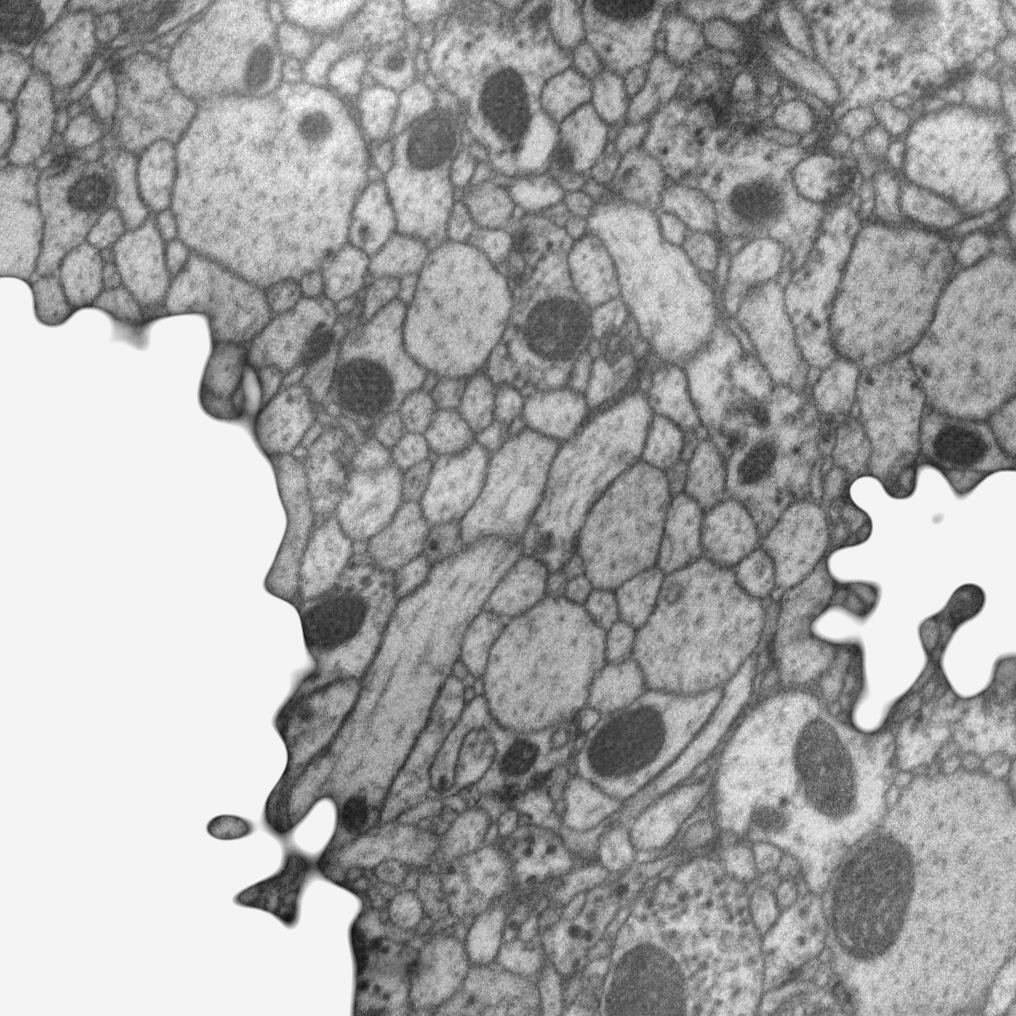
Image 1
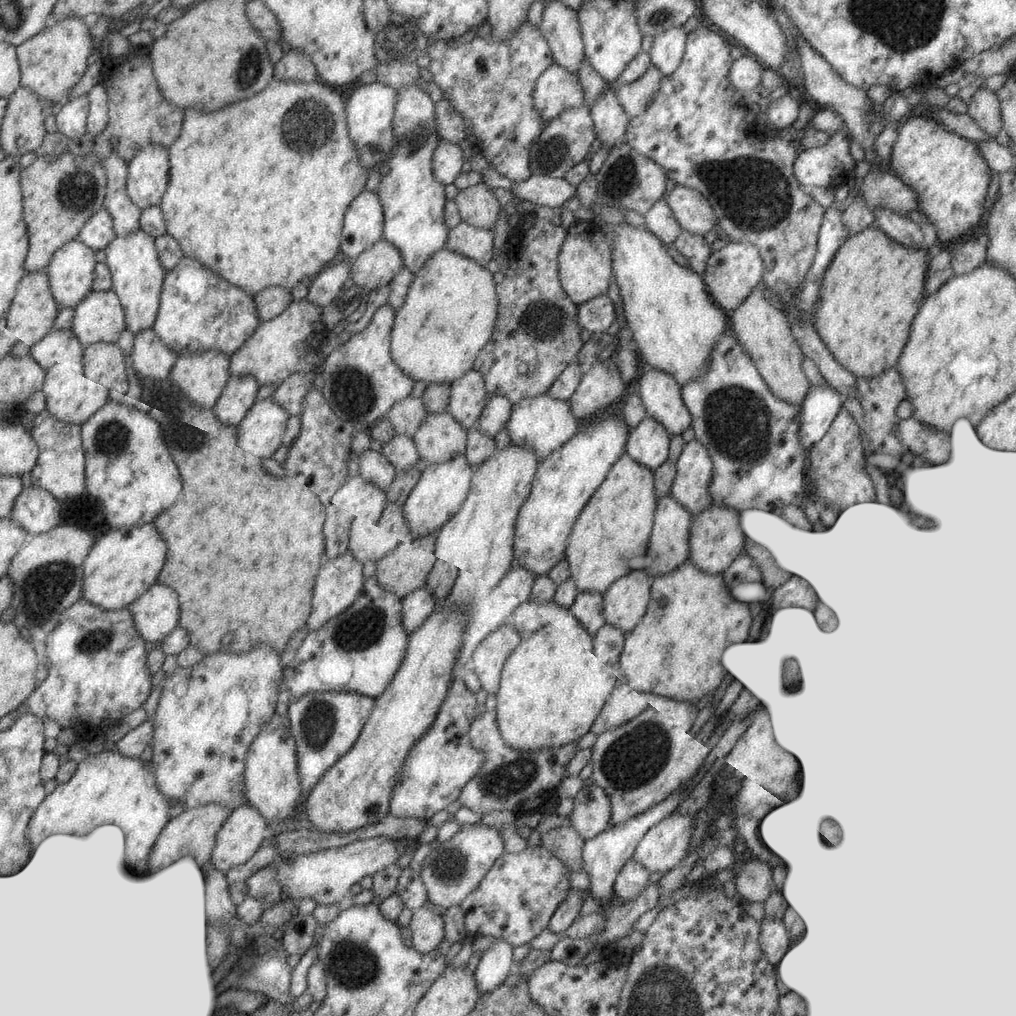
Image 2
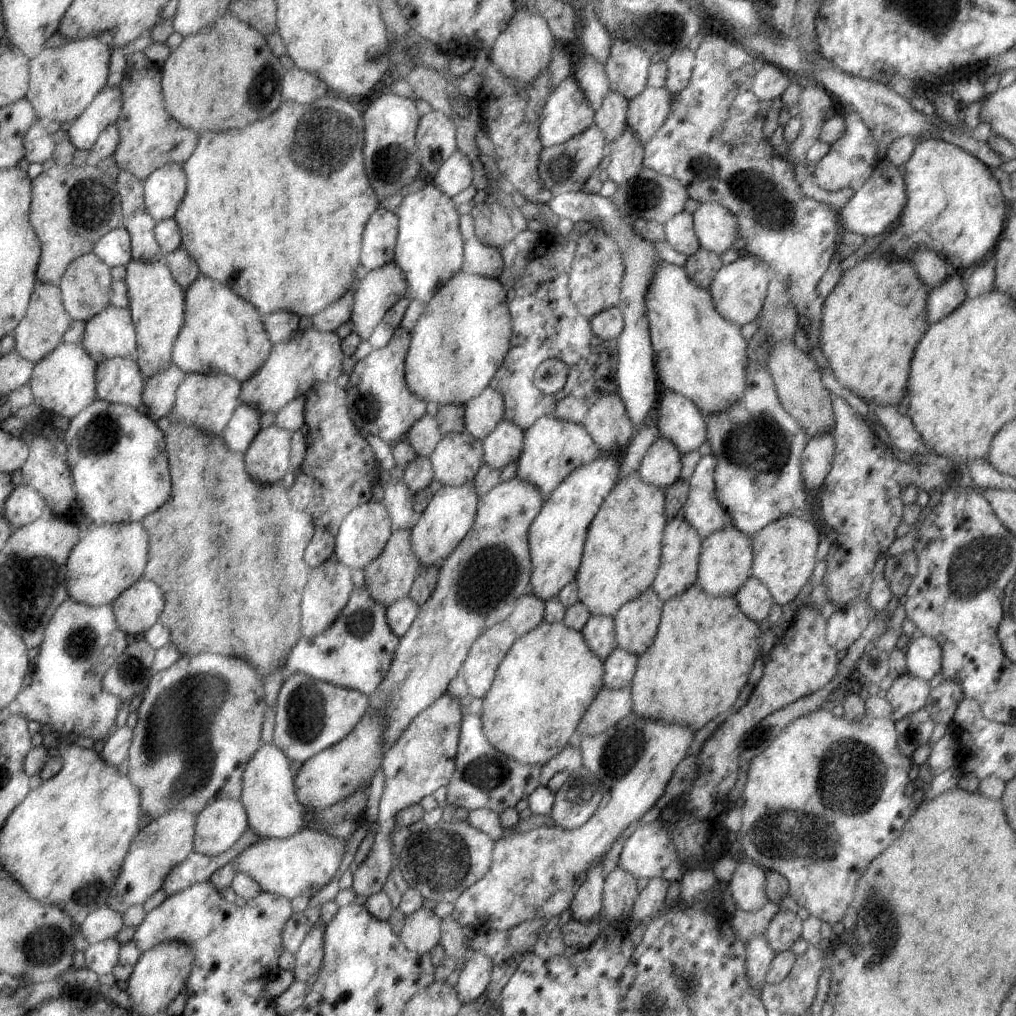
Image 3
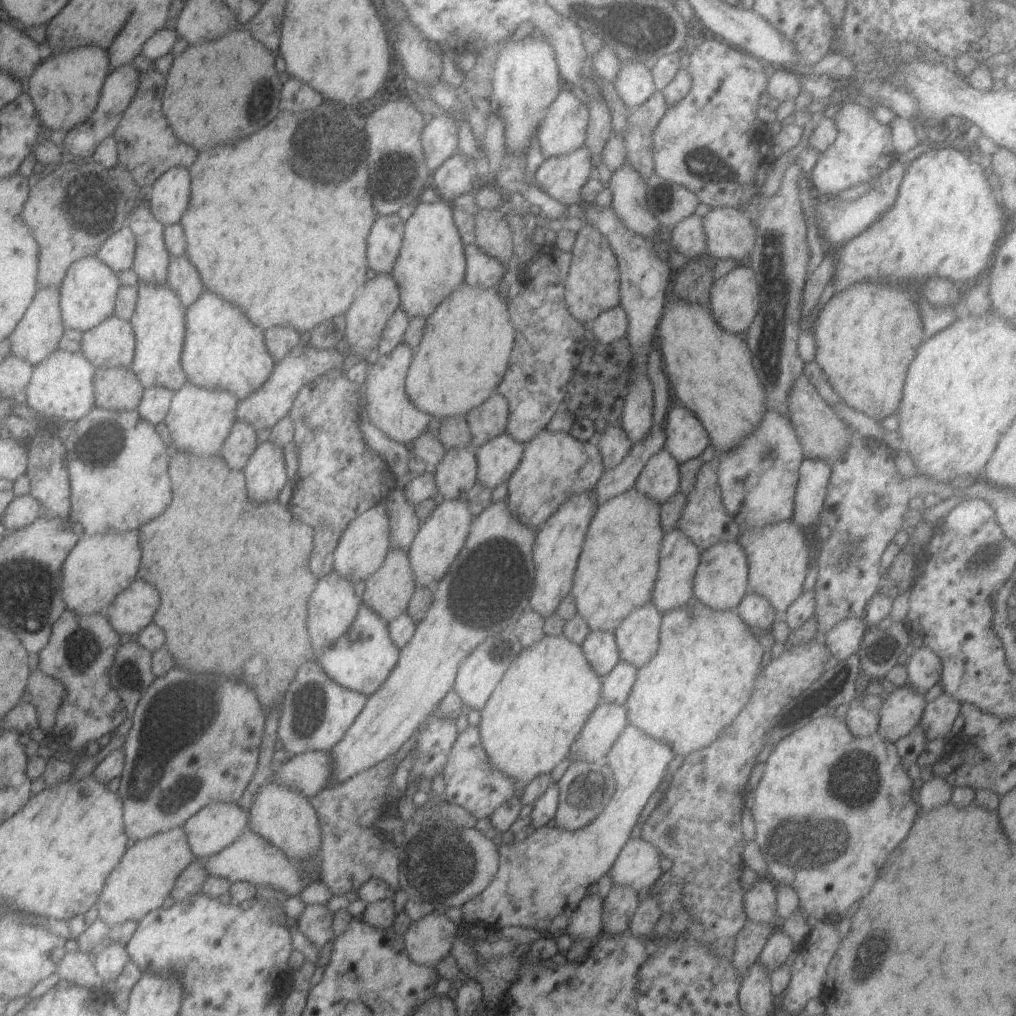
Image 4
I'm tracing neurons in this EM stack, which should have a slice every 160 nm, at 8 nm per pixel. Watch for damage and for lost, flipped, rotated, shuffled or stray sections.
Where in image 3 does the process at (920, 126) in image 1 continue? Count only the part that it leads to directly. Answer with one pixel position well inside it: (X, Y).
(953, 208)

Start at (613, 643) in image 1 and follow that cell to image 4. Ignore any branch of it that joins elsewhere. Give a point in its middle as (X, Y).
(617, 684)

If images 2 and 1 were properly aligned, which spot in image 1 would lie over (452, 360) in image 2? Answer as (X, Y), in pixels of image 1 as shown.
(464, 368)

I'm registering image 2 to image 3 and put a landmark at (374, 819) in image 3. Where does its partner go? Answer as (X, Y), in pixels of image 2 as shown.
(386, 827)

